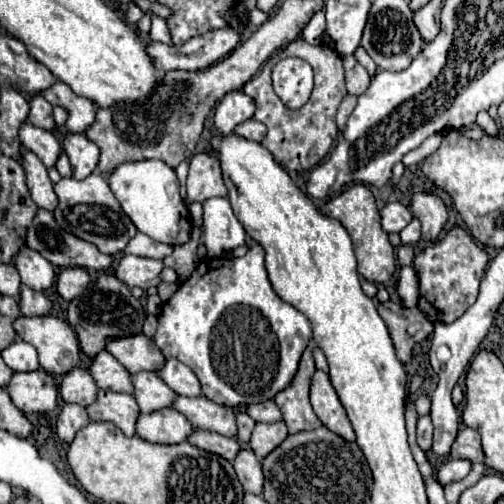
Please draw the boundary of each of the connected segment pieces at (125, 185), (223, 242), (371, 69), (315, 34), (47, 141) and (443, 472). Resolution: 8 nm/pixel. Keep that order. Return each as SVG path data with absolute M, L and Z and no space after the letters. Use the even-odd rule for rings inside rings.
M140 160L140 162L118 164L108 174L106 180L112 194L120 202L122 210L126 212L126 216L134 222L134 226L142 234L148 234L150 238L170 246L184 244L188 240L190 228L192 228L190 212L180 200L178 178L176 178L176 172L168 164L164 164L162 160Z
M228 198L204 200L204 244L210 258L218 258L244 244L246 232L240 220L234 216Z
M358 46L358 48L356 48L354 56L356 56L356 60L358 60L366 70L368 70L368 74L370 74L370 76L374 76L374 72L376 72L376 64L374 64L374 60L368 56L368 52L366 52L362 46Z
M320 10L313 15L312 19L310 20L310 24L306 25L306 30L302 32L302 38L306 38L306 40L308 40L308 42L312 42L312 44L318 44L325 27L325 12L324 10Z
M24 122L20 126L18 134L20 134L20 142L24 144L26 150L34 152L44 162L44 166L48 166L48 168L54 166L54 162L58 160L58 154L62 150L62 146L60 146L58 138L52 132L36 128L30 122Z
M448 460L438 468L438 482L442 486L446 486L450 482L466 478L470 474L470 470L472 470L470 460Z

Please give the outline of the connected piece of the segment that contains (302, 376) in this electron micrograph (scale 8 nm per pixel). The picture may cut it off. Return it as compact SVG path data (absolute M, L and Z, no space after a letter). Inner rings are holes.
M308 346L300 358L298 372L290 382L290 386L278 392L278 396L274 396L282 412L282 420L286 422L290 434L298 434L298 432L322 426L318 416L312 414L312 406L308 400L308 386L310 386L310 376L314 368L316 366L312 358L312 346Z

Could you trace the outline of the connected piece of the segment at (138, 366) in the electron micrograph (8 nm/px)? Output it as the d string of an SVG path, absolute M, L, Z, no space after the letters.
M146 334L122 336L118 340L106 340L106 350L130 372L158 370L164 362L162 352L156 348L154 340Z

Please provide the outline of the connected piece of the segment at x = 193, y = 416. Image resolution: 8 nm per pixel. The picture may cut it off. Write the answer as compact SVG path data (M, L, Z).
M178 396L178 400L174 400L174 408L182 412L194 424L194 428L212 430L230 438L236 436L236 414L228 406L216 404L204 396Z

